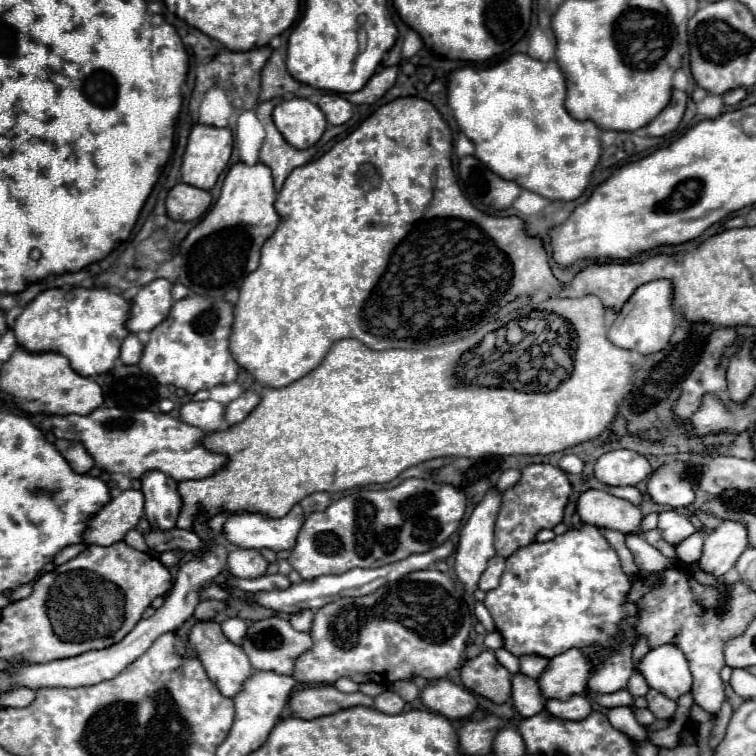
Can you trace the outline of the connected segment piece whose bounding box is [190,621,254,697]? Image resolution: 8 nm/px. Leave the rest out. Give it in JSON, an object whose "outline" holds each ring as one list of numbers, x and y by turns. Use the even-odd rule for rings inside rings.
{"outline":[[216,621,196,623,194,629,190,631,190,643,194,645,196,657,202,661,202,665,204,665,204,669,206,669,210,681,220,689,220,693,222,693,224,697,234,697,234,695,242,689,244,681,254,673,254,669,252,669,250,661,248,661,246,653,242,651,242,647,230,643,230,641,224,637,224,633,220,631,220,625,218,625]]}

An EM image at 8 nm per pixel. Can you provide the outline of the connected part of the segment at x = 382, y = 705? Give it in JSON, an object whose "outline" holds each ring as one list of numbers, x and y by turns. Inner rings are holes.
{"outline":[[384,691,382,695,374,697,374,709,382,711,382,713,392,713,392,715,402,713,404,705,406,705,404,699,394,691]]}

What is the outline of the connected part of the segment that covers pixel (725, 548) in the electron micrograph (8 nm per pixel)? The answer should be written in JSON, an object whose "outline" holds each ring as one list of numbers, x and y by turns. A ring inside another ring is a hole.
{"outline":[[722,521,704,541,704,553,700,559,700,567,714,577,726,575,736,559,748,547,746,525,740,521]]}

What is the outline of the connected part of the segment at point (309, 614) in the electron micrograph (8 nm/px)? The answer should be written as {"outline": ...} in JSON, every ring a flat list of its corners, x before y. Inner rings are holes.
{"outline":[[300,611,290,615,290,625,296,631,310,631,312,629,312,619,314,619,314,611]]}

